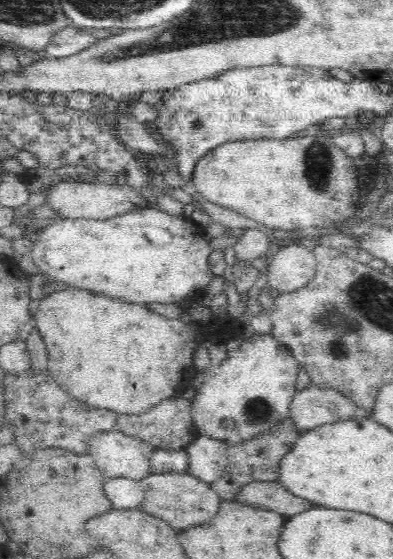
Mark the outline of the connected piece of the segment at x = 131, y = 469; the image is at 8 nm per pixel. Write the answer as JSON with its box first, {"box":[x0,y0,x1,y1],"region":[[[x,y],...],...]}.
{"box":[88,429,154,479],"region":[[[114,429],[96,433],[88,444],[88,454],[107,479],[146,478],[151,473],[150,457],[154,451],[153,445]]]}

